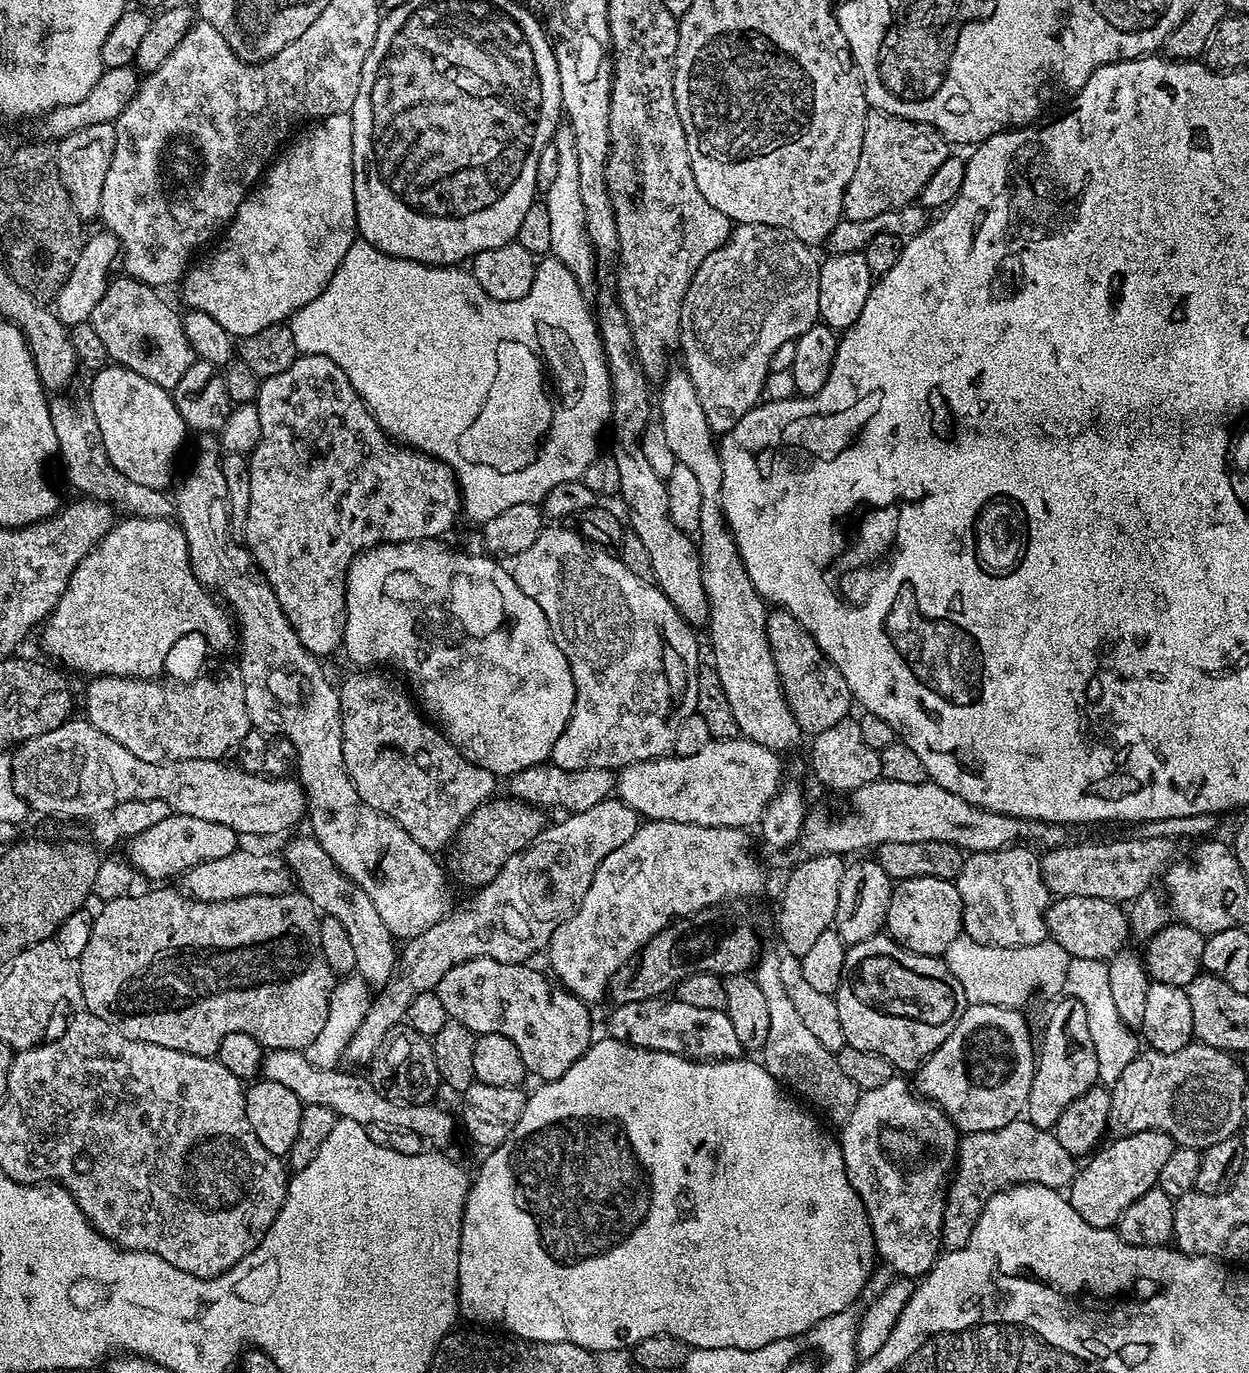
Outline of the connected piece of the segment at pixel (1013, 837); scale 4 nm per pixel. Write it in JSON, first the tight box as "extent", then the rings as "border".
{"extent":[798,778,1065,857],"border":[[[877,778],[866,786],[854,789],[847,797],[848,813],[837,820],[827,820],[824,816],[805,815],[804,829],[798,841],[798,848],[804,851],[805,857],[821,856],[822,854],[860,854],[863,848],[869,850],[886,842],[926,842],[937,840],[938,842],[950,842],[965,853],[993,852],[999,848],[1007,848],[1017,842],[1027,842],[1029,845],[1041,844],[1041,849],[1047,850],[1065,843],[1065,829],[1059,824],[1043,824],[1040,820],[1020,820],[1017,816],[1007,816],[991,812],[985,808],[974,806],[958,794],[950,794],[942,786],[931,782],[915,784],[914,782],[894,782]]]}

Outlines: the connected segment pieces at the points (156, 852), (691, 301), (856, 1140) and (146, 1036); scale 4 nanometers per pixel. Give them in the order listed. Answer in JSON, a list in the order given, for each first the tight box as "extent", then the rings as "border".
[{"extent":[126,812,238,882],"border":[[[173,812],[162,822],[155,823],[148,830],[143,830],[137,836],[131,837],[126,853],[133,869],[140,872],[152,882],[168,882],[171,876],[179,877],[189,868],[202,862],[214,862],[214,858],[226,858],[226,854],[237,851],[238,834],[224,826],[222,822],[206,822],[206,818],[190,818],[190,814]]]},{"extent":[679,224,820,434],"border":[[[736,224],[731,236],[728,237],[724,247],[714,250],[698,266],[690,286],[686,290],[686,298],[682,302],[682,318],[680,319],[680,343],[679,351],[684,351],[684,364],[688,376],[694,382],[694,390],[698,390],[698,402],[702,402],[702,410],[706,414],[706,422],[710,422],[713,433],[723,434],[729,432],[737,422],[744,417],[751,408],[761,403],[764,395],[764,383],[768,377],[770,358],[774,358],[774,350],[782,346],[782,342],[796,340],[806,330],[810,330],[812,324],[820,320],[818,310],[818,278],[820,277],[820,264],[812,257],[813,249],[803,244],[798,238],[794,238],[788,232],[774,226],[765,224]]]},{"extent":[838,1074,958,1278],"border":[[[893,1074],[880,1086],[863,1089],[856,1104],[843,1117],[844,1129],[838,1132],[846,1174],[862,1198],[862,1206],[872,1227],[877,1257],[885,1260],[896,1276],[923,1278],[938,1259],[942,1248],[940,1231],[944,1221],[946,1181],[953,1171],[958,1147],[958,1129],[937,1104],[920,1095],[900,1074]]]},{"extent":[78,886,338,1057],"border":[[[156,886],[153,892],[144,892],[141,896],[125,894],[113,900],[103,901],[92,918],[90,942],[86,942],[86,950],[82,950],[78,961],[80,985],[84,1008],[92,1012],[102,1022],[114,1026],[126,1038],[138,1042],[150,1042],[158,1046],[166,1046],[170,1050],[189,1052],[195,1056],[215,1057],[220,1051],[222,1038],[226,1034],[241,1032],[250,1034],[266,1050],[294,1050],[295,1052],[306,1049],[326,1023],[326,1010],[330,1010],[330,994],[336,987],[338,980],[332,968],[322,954],[320,941],[320,916],[316,905],[308,901],[307,896],[296,890],[283,892],[280,896],[247,896],[207,904],[201,900],[189,898],[183,891],[168,888],[172,886]]]}]

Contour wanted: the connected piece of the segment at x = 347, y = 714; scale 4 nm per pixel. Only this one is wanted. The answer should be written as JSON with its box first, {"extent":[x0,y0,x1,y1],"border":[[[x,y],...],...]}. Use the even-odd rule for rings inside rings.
{"extent":[339,670,498,854],"border":[[[356,670],[353,676],[339,681],[344,770],[352,779],[354,790],[358,790],[358,798],[364,804],[369,804],[383,816],[398,822],[398,826],[402,826],[402,830],[406,830],[406,834],[410,834],[418,846],[436,854],[439,848],[447,849],[451,845],[456,839],[456,831],[479,804],[485,804],[497,795],[498,780],[490,770],[482,770],[482,766],[465,758],[444,738],[439,728],[417,711],[413,697],[380,672],[383,671]]]}

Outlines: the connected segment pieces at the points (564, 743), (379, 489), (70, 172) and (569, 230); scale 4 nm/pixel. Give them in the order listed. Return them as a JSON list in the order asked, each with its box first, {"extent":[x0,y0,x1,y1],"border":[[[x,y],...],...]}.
[{"extent":[511,526,702,770],"border":[[[546,526],[540,532],[540,536],[522,550],[514,558],[516,568],[511,569],[512,577],[522,586],[522,590],[538,606],[542,606],[542,614],[546,614],[546,622],[554,642],[558,642],[558,650],[566,654],[566,662],[572,671],[572,678],[576,697],[574,698],[574,710],[569,716],[569,722],[565,729],[558,734],[558,740],[554,742],[551,763],[557,764],[562,770],[586,770],[587,768],[611,768],[619,770],[627,764],[642,762],[643,760],[656,760],[659,756],[667,756],[674,746],[674,734],[678,734],[678,722],[686,718],[691,712],[696,711],[696,702],[702,695],[702,683],[700,684],[700,648],[696,645],[696,636],[693,629],[678,614],[678,610],[662,594],[662,590],[655,583],[638,578],[622,566],[619,555],[613,554],[609,549],[602,548],[598,544],[592,544],[589,540],[579,536],[568,526]]]},{"extent":[242,355,462,658],"border":[[[297,355],[295,362],[286,366],[282,374],[265,376],[260,381],[260,393],[254,401],[261,426],[261,437],[257,446],[248,456],[250,470],[250,506],[246,510],[246,518],[242,525],[242,543],[249,549],[260,572],[270,582],[274,590],[274,598],[282,606],[294,634],[298,634],[298,642],[306,646],[318,658],[325,658],[331,652],[339,653],[344,643],[344,627],[346,626],[346,602],[344,601],[344,579],[352,559],[365,547],[378,544],[401,544],[404,540],[434,540],[447,537],[447,532],[456,524],[456,519],[462,516],[462,501],[460,499],[460,483],[456,480],[454,470],[446,466],[436,457],[409,448],[387,436],[372,417],[372,411],[364,405],[364,399],[350,386],[350,378],[342,374],[342,370],[330,358],[325,356]]]},{"extent":[55,123,115,222],"border":[[[115,123],[86,126],[64,137],[55,145],[62,186],[66,186],[66,194],[70,194],[70,202],[74,210],[85,222],[91,222],[92,219],[95,221],[100,215],[102,186],[106,183],[106,170],[110,170],[110,158],[114,158],[115,145]]]},{"extent":[542,126,598,301],"border":[[[560,126],[556,129],[554,143],[558,150],[558,175],[548,192],[543,193],[542,203],[550,210],[550,246],[551,255],[560,260],[574,274],[578,286],[582,290],[582,298],[595,301],[598,291],[596,284],[596,268],[598,261],[592,251],[592,243],[588,241],[586,230],[586,210],[582,210],[582,198],[578,190],[578,150],[574,146],[574,130],[571,126]]]}]

